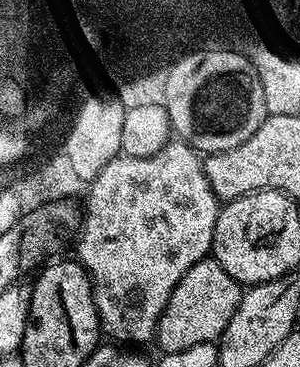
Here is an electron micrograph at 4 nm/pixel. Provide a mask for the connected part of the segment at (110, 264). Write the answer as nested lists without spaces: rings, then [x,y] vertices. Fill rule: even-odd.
[[[168,143],[161,151],[157,151],[148,157],[116,156],[114,161],[109,162],[99,174],[90,182],[91,190],[87,193],[87,210],[83,213],[83,234],[79,237],[78,264],[87,270],[91,279],[95,294],[95,307],[99,310],[101,329],[104,334],[112,333],[115,337],[128,337],[131,341],[152,340],[157,329],[157,322],[167,306],[167,299],[175,289],[185,271],[197,261],[202,261],[211,251],[211,231],[215,226],[215,220],[221,208],[214,192],[212,192],[207,177],[202,169],[200,160],[195,159],[196,154],[190,145],[186,143]]]

